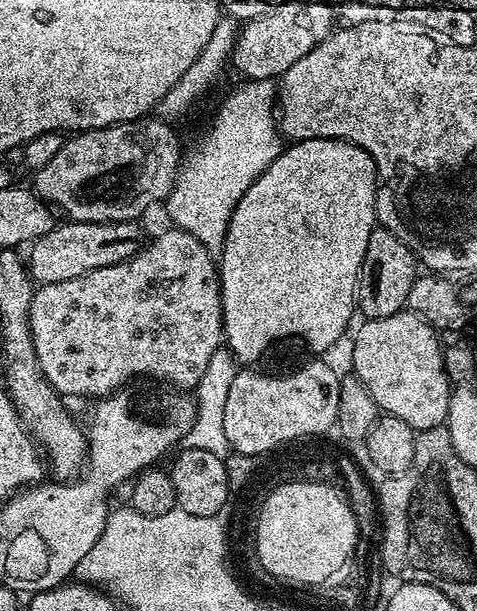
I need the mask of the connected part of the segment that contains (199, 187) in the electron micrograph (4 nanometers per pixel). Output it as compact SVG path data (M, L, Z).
M273 80L241 82L222 101L222 106L214 113L214 122L206 129L202 142L194 150L185 154L178 170L178 178L174 180L174 190L166 196L164 208L170 216L169 224L176 229L188 231L188 235L196 235L204 247L215 255L221 254L222 244L228 231L228 223L232 219L232 211L236 211L236 203L252 187L256 179L282 153L284 138L276 124L276 85Z

